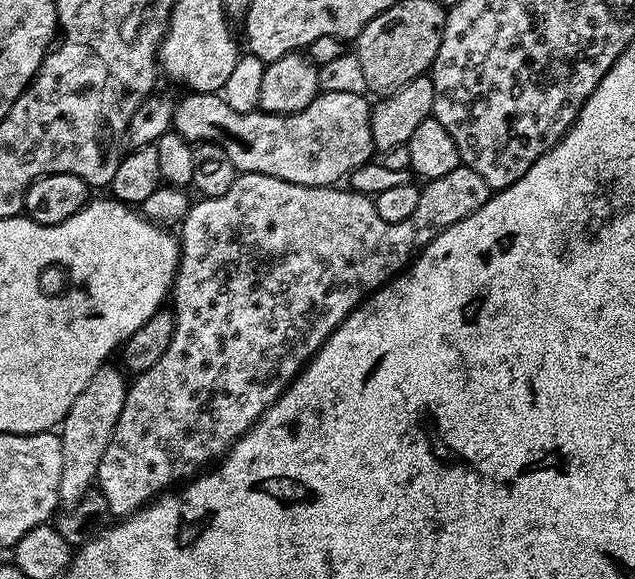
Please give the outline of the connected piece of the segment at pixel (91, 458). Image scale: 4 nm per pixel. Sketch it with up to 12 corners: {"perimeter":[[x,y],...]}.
{"perimeter":[[104,365],[69,405],[59,501],[96,486],[129,379]]}

